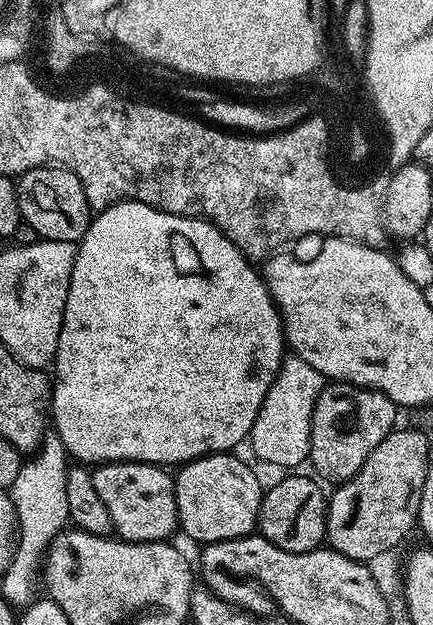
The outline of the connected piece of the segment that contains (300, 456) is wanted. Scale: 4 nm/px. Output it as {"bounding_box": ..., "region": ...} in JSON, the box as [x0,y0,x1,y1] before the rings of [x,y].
{"bounding_box":[249,355,325,470],"region":[[[288,355],[281,363],[279,374],[276,376],[275,382],[264,398],[263,406],[256,415],[255,424],[252,426],[249,439],[249,447],[251,446],[254,454],[263,462],[273,466],[279,466],[281,470],[291,470],[293,466],[302,464],[309,457],[310,450],[310,432],[311,418],[313,417],[314,404],[318,400],[325,385],[325,379],[319,374],[313,366],[304,362],[294,355]]]}

